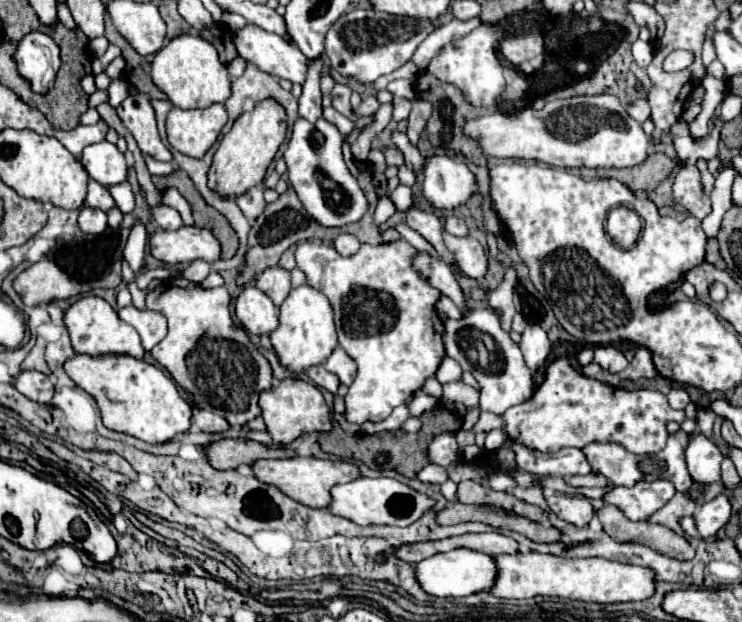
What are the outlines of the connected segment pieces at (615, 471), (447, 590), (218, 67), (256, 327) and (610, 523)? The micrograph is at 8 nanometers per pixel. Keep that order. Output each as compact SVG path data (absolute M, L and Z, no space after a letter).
M682 430L674 432L668 436L668 442L664 446L664 450L650 454L650 456L636 456L626 452L622 446L606 442L594 442L590 446L584 446L582 452L586 454L588 462L594 466L594 472L604 474L612 484L616 486L634 486L640 480L670 480L678 492L686 492L690 488L690 474L686 472L686 464L682 462Z
M458 548L450 550L444 554L434 554L420 564L416 564L418 570L418 582L422 582L422 588L432 594L432 596L452 596L452 598L462 598L470 596L482 590L492 590L498 578L498 564L494 556L488 556L484 552L468 550L468 548Z
M190 34L176 36L154 54L152 80L178 108L206 108L216 102L226 102L232 94L228 70L220 62L216 48L208 40Z
M248 286L236 298L236 318L252 334L270 334L278 328L278 308L274 302L258 288Z
M604 504L596 512L596 516L600 518L604 532L616 542L638 542L678 560L694 558L694 548L690 546L690 542L662 524L652 524L648 520L632 522L614 504Z

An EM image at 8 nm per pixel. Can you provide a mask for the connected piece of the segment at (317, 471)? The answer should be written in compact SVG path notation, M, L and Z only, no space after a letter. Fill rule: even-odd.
M288 458L288 460L258 460L254 462L254 472L260 482L278 486L284 494L294 498L296 502L302 502L310 508L328 508L332 500L332 486L352 482L360 478L360 468L346 460L320 460L320 458Z

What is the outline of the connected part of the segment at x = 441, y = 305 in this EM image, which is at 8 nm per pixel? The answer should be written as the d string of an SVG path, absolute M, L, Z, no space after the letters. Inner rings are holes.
M440 296L440 300L438 300L438 310L442 312L442 314L446 314L448 318L454 318L454 320L460 320L462 318L462 312L454 306L454 302L450 302L450 298L446 298L446 296Z

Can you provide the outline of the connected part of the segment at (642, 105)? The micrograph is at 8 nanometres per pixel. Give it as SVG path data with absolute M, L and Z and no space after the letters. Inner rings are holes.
M636 100L628 106L628 114L638 120L638 122L644 122L650 118L650 106L648 106L648 100Z

